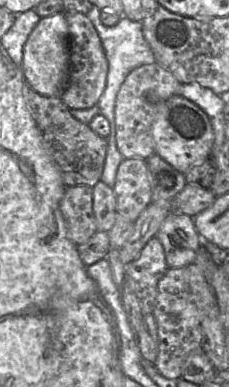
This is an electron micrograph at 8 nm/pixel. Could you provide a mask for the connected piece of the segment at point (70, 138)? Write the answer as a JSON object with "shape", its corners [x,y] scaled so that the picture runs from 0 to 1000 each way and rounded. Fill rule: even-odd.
{"shape":[[[118,214],[100,225],[100,248],[227,411],[266,442],[288,483],[332,478],[406,483],[428,473],[454,437],[467,359],[419,346],[389,323],[323,305],[262,251],[175,245]]]}

